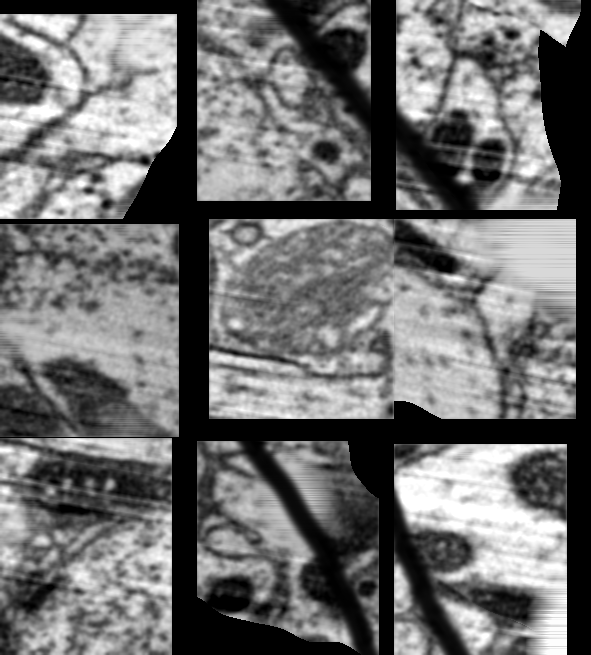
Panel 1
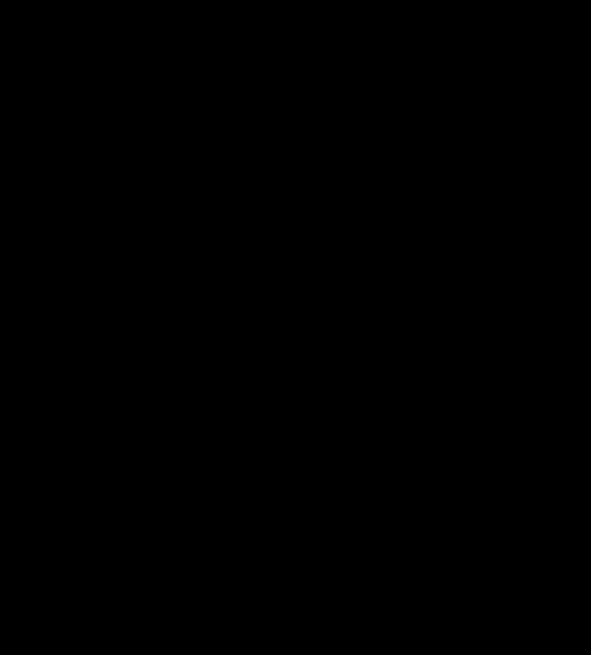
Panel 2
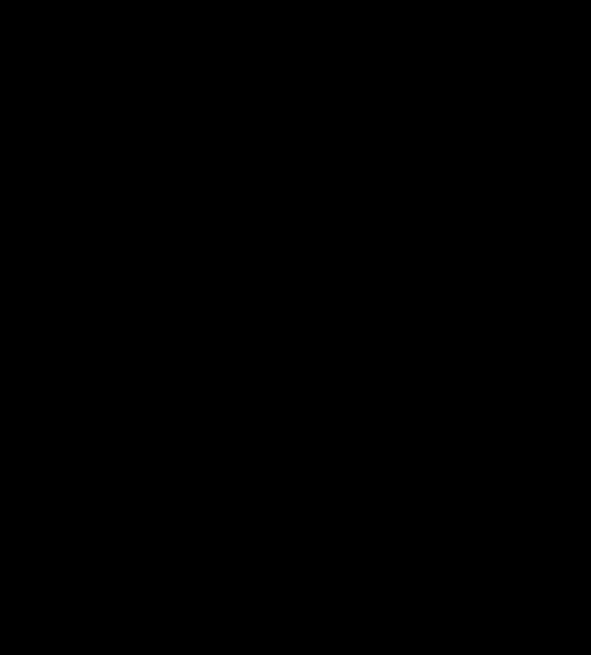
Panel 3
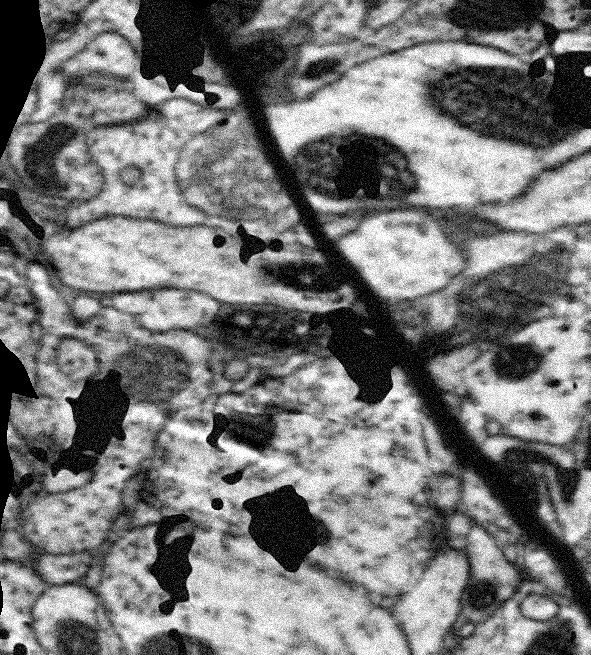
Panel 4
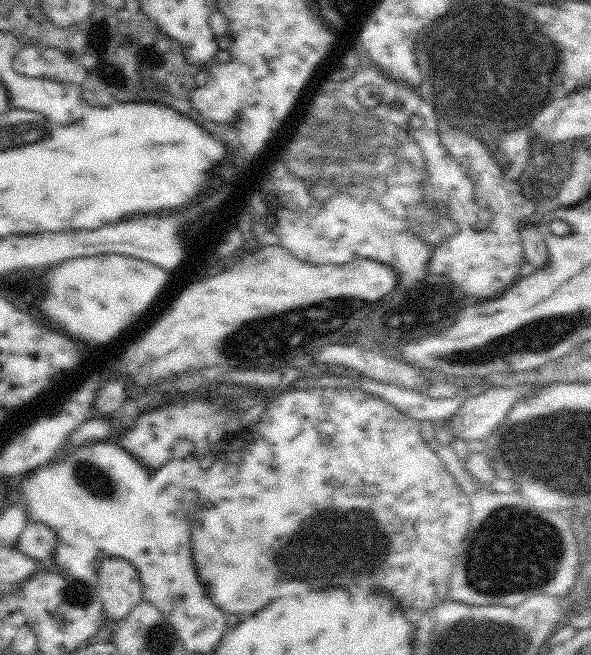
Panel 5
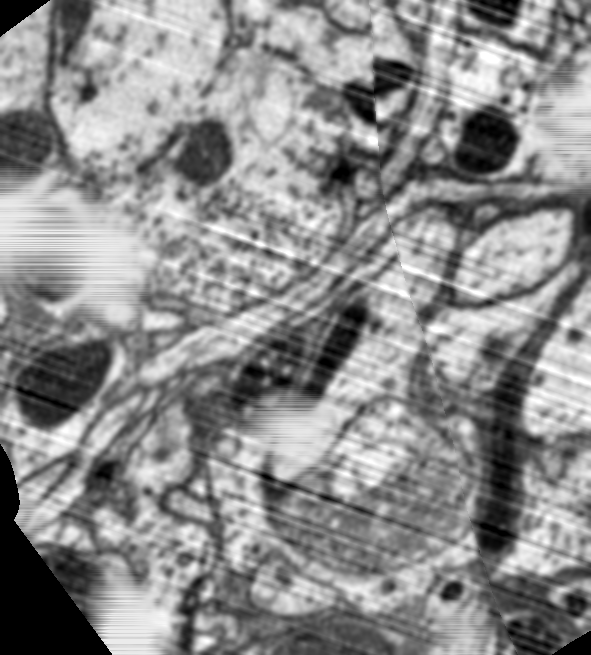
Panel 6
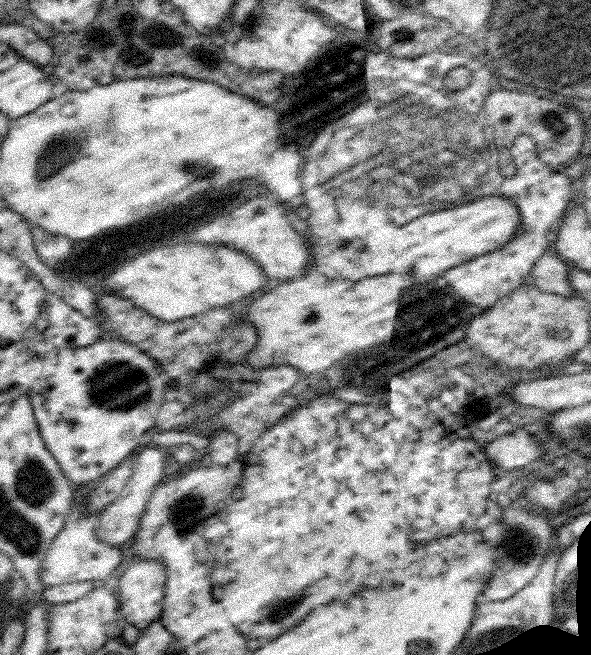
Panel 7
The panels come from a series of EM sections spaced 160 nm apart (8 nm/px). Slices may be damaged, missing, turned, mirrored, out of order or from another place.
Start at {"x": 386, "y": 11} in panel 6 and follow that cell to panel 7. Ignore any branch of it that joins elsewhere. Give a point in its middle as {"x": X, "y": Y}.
{"x": 173, "y": 527}

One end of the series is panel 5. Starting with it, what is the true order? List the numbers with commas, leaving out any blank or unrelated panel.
5, 6, 7, 1, 4

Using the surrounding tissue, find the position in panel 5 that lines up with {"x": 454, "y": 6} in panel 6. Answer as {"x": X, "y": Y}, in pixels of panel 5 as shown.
{"x": 20, "y": 500}

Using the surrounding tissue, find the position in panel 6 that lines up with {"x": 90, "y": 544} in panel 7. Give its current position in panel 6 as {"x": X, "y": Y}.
{"x": 414, "y": 10}

